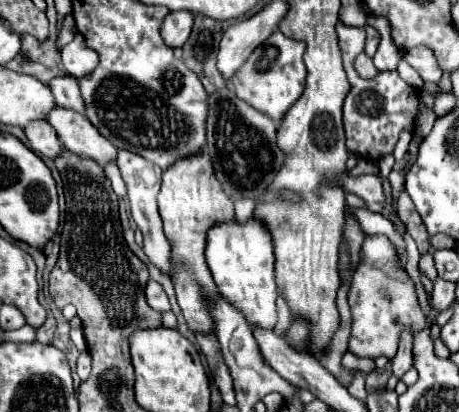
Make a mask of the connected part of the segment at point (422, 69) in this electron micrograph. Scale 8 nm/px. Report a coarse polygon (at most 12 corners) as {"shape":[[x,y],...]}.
{"shape":[[427,47],[403,51],[423,81],[439,83],[441,69]]}

